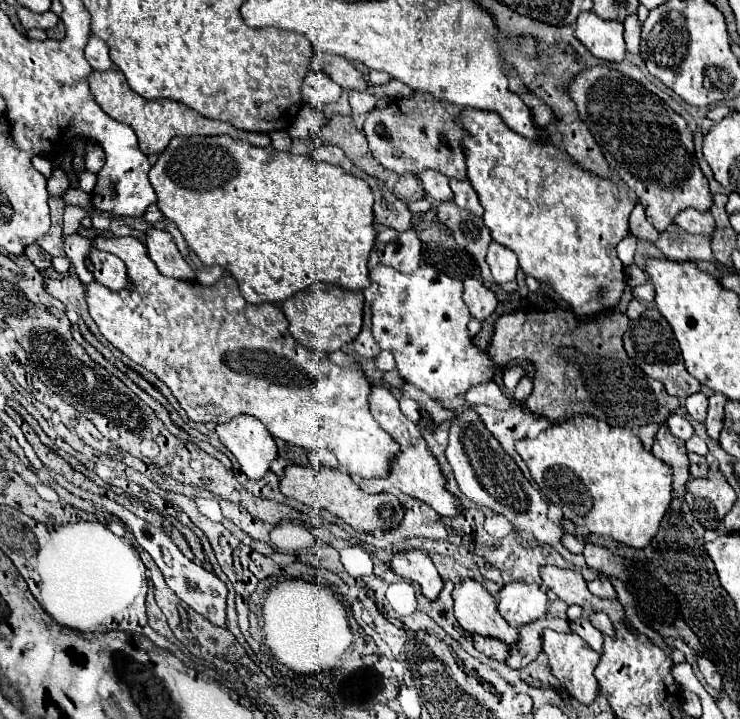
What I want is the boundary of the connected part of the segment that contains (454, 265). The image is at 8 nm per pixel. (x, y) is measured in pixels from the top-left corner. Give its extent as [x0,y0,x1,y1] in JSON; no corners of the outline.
[412,207,480,279]

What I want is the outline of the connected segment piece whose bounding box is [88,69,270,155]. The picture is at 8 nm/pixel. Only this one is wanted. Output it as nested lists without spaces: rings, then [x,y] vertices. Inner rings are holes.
[[[118,69],[92,71],[92,75],[88,77],[88,85],[90,85],[90,91],[94,95],[94,101],[102,107],[104,113],[108,113],[116,121],[122,121],[122,123],[130,125],[136,131],[138,145],[140,145],[142,153],[146,153],[146,155],[148,153],[162,153],[172,137],[192,137],[192,135],[230,135],[234,139],[248,141],[256,147],[270,145],[270,137],[264,135],[264,133],[242,131],[242,129],[236,129],[230,123],[216,121],[216,119],[206,119],[198,111],[186,107],[184,103],[170,101],[170,99],[152,99],[152,101],[148,101],[148,99],[140,97],[138,93],[134,93],[128,87],[124,75]]]

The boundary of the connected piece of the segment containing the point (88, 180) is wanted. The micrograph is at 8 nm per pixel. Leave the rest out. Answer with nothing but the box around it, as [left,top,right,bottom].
[76,171,96,193]

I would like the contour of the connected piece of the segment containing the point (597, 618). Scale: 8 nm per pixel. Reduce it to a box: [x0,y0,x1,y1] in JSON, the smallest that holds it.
[590,613,614,637]

